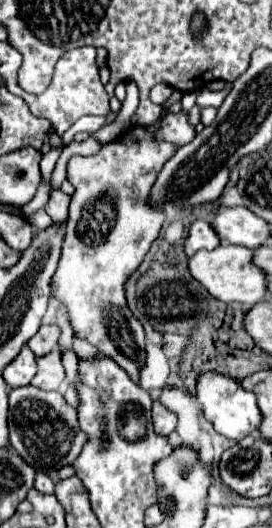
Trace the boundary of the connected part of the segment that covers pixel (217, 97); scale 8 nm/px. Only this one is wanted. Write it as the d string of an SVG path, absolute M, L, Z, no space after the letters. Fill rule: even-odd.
M225 82L225 88L223 90L217 90L217 92L209 92L209 90L203 90L203 88L199 88L199 90L195 90L195 94L197 94L197 106L199 108L207 108L207 106L215 106L215 108L219 108L221 106L221 102L225 100L225 96L231 92L231 84L229 82Z

